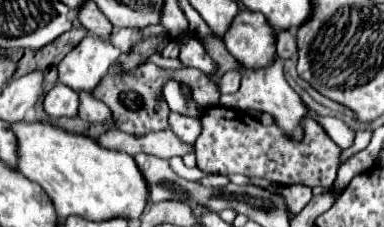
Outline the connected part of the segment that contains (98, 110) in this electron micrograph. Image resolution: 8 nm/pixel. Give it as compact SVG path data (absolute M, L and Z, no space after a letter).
M79 92L79 118L87 122L105 122L111 118L111 110L93 96L93 92Z

